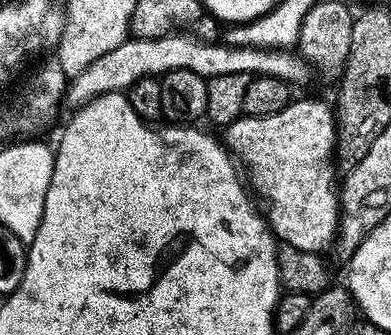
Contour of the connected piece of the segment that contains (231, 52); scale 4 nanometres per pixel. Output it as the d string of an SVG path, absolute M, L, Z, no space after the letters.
M178 31L161 38L129 37L116 49L97 57L84 72L72 76L65 90L65 101L71 108L78 109L98 95L113 91L124 92L137 80L161 77L173 69L189 69L206 79L239 72L254 76L269 75L292 85L305 82L311 73L307 61L288 48L233 47L221 41L206 41Z

